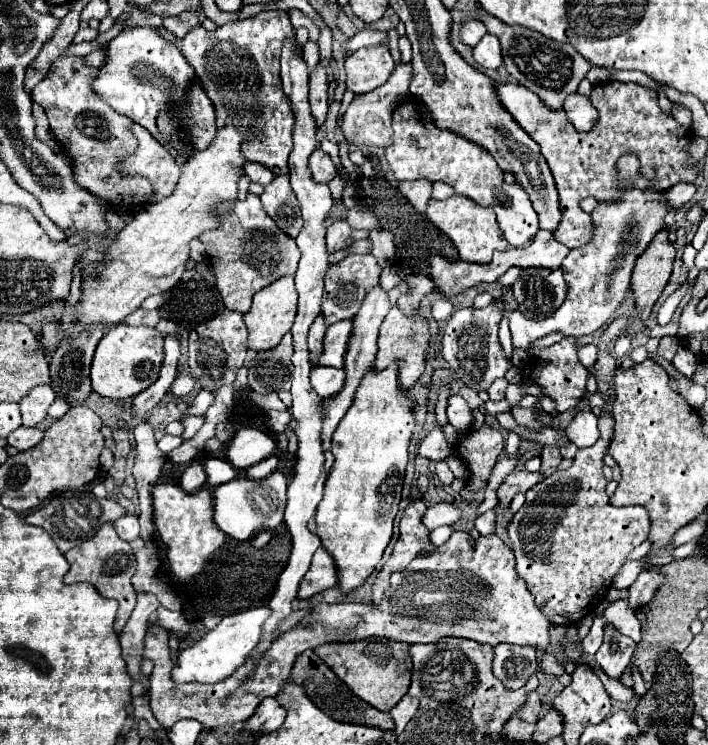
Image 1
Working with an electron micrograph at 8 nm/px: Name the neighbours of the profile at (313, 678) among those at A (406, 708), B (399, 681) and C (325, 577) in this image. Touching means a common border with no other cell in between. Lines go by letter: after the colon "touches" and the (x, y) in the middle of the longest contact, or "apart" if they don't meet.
A: touches (392, 720)
B: touches (348, 686)
C: apart

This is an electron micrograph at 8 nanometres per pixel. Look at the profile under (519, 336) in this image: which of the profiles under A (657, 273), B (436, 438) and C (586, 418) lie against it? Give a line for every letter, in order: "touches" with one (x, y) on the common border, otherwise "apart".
A: touches (640, 255)
B: apart
C: apart

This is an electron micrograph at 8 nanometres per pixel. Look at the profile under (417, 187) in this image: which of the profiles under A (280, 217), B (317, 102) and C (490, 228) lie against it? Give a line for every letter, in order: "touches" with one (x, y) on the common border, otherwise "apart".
A: apart
B: apart
C: touches (426, 205)

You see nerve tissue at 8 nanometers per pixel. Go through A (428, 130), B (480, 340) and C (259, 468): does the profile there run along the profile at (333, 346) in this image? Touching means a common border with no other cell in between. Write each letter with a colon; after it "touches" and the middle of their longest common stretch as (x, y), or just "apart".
A: apart
B: apart
C: apart

